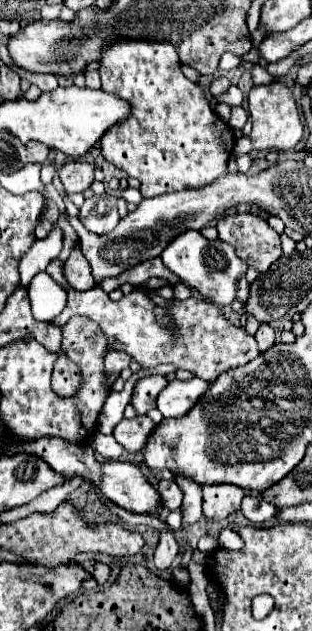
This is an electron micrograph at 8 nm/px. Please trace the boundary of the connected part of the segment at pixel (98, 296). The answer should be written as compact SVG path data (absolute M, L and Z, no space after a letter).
M60 261L50 263L50 267L46 267L46 273L58 285L62 285L68 293L68 303L66 303L64 311L56 319L52 319L54 325L62 327L72 315L86 315L92 321L96 321L100 325L100 329L104 331L106 341L108 341L108 351L110 349L126 351L144 369L156 367L160 363L172 363L178 369L188 369L196 377L210 383L220 373L224 373L232 367L240 367L240 365L244 365L244 363L248 363L260 355L260 351L256 347L256 339L252 335L248 335L242 327L236 327L234 323L230 323L222 315L218 305L214 305L206 299L190 297L184 303L176 301L174 307L168 307L168 311L170 311L172 319L176 321L176 327L178 327L178 339L172 339L166 329L156 325L154 313L152 313L154 303L144 293L138 291L138 293L130 293L130 295L122 297L120 301L112 301L108 297L108 293L104 293L100 287L94 287L94 289L84 291L84 293L74 291L66 283L66 279L62 277L62 263Z

